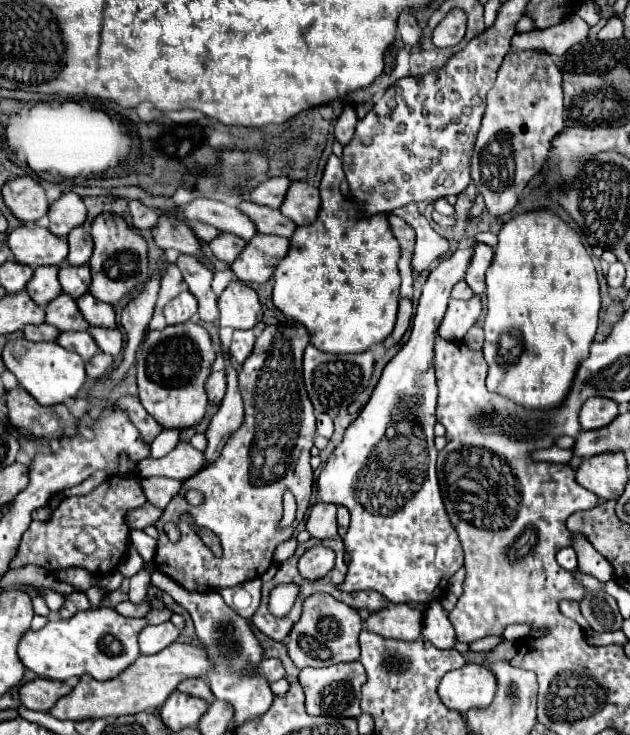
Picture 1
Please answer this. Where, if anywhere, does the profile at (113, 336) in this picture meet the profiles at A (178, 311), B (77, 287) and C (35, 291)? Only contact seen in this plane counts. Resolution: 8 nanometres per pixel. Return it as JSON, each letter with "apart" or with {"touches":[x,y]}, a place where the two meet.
{"A":"apart","B":"apart","C":"apart"}

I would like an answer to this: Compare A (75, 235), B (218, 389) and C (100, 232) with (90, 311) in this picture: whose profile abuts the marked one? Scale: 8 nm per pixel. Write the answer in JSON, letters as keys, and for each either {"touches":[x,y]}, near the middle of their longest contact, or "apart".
{"A":"apart","B":"apart","C":{"touches":[99,299]}}

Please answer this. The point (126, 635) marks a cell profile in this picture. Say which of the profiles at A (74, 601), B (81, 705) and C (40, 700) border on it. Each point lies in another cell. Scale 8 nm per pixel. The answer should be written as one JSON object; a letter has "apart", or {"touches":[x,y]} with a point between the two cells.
{"A":{"touches":[72,615]},"B":{"touches":[111,677]},"C":{"touches":[51,679]}}

